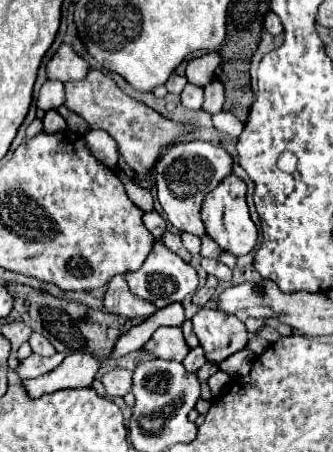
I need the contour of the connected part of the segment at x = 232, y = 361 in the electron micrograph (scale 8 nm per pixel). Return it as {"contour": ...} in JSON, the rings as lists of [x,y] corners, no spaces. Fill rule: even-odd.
{"contour":[[[241,349],[227,357],[223,363],[219,363],[219,369],[225,371],[229,377],[243,377],[251,371],[251,365],[255,361],[255,353],[251,349]]]}

